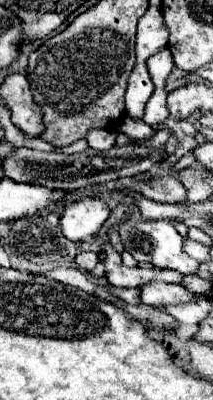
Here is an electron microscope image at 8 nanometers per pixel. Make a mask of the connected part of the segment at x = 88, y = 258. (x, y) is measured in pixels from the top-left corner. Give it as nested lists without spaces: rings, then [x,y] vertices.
[[[83,251],[75,257],[75,263],[79,269],[85,269],[85,271],[93,271],[95,265],[99,263],[99,255],[93,253],[93,251]]]

